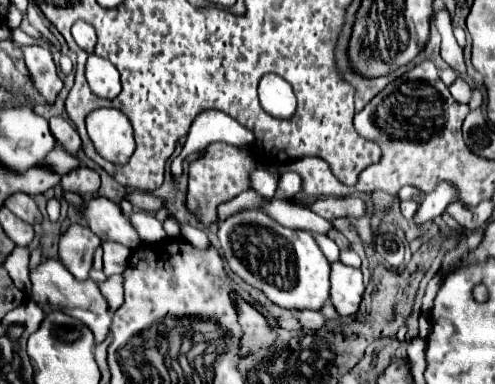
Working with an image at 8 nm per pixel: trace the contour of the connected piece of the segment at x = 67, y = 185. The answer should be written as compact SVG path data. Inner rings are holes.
M78 167L66 175L62 175L62 187L64 191L72 193L94 193L100 187L100 175L94 169L88 167Z

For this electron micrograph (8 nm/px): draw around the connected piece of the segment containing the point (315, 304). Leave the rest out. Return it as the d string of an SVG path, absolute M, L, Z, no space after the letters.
M242 211L218 225L218 241L230 269L248 285L264 291L272 303L284 309L322 309L324 301L330 299L330 261L322 255L308 231L286 229L260 211Z

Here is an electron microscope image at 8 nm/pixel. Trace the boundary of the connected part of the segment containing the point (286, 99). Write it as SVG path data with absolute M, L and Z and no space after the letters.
M266 74L258 85L260 105L276 118L290 118L297 107L297 99L291 85L276 74Z

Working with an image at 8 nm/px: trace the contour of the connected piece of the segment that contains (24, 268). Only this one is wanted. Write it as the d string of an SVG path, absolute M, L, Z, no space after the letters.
M14 247L14 251L6 257L4 261L4 269L10 273L10 277L14 279L16 287L24 289L26 293L30 293L30 275L28 275L28 257L30 251L22 249L22 247Z

